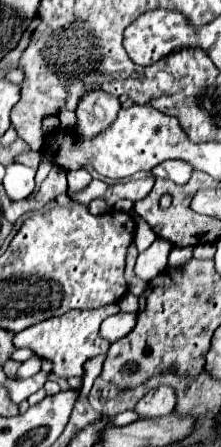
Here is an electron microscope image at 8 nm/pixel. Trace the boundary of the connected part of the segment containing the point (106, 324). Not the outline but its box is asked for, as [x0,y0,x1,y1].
[101,313,135,341]

